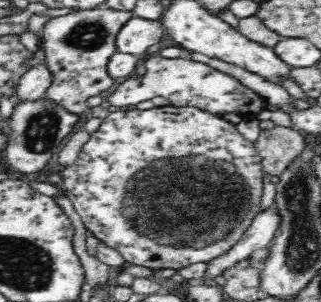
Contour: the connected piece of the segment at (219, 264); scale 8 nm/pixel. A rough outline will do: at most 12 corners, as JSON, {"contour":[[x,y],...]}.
{"contour":[[274,205],[258,211],[242,238],[208,262],[201,281],[234,264],[262,252],[280,228]]}

